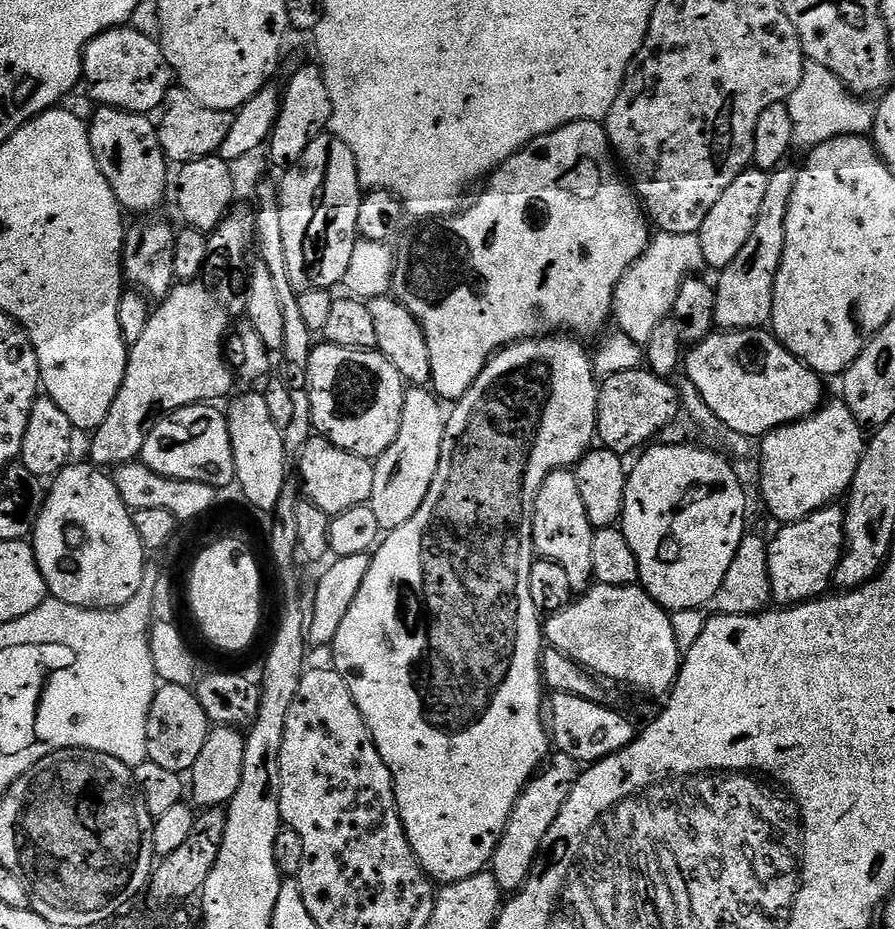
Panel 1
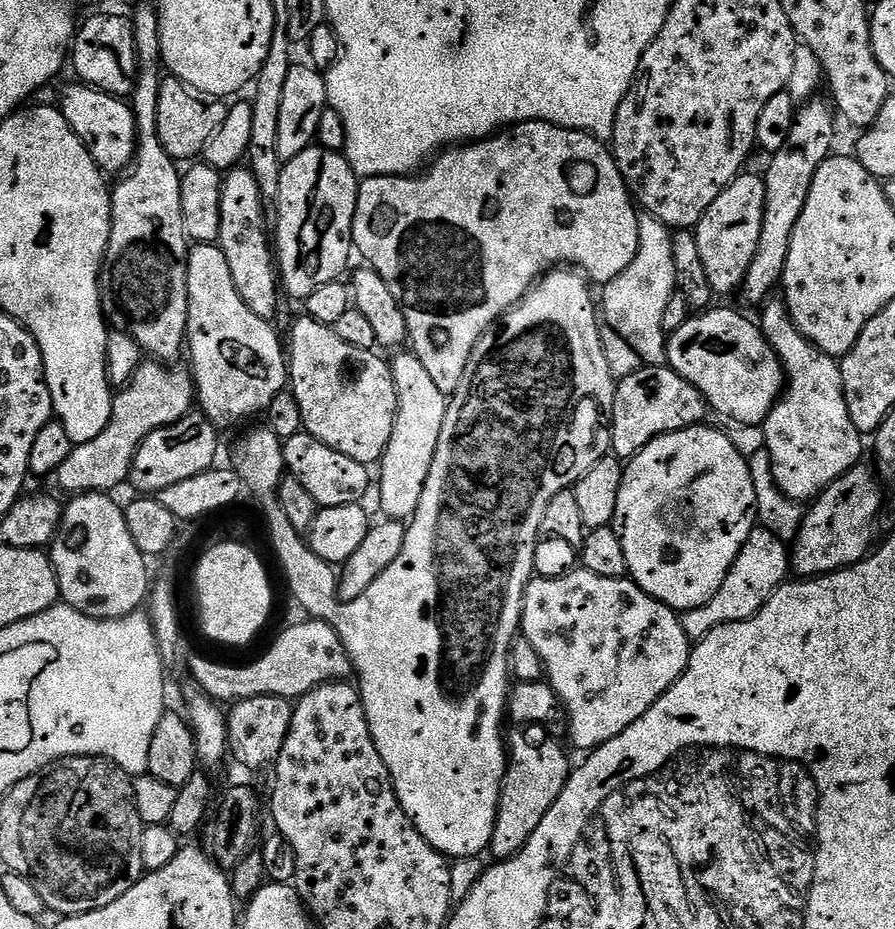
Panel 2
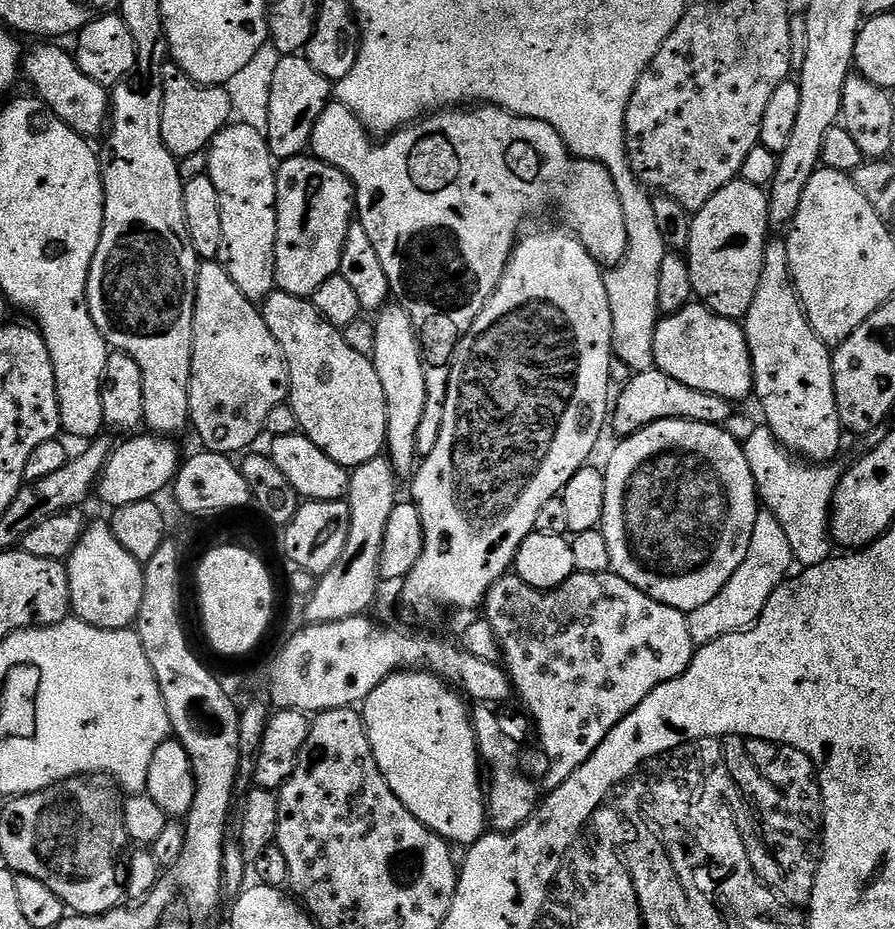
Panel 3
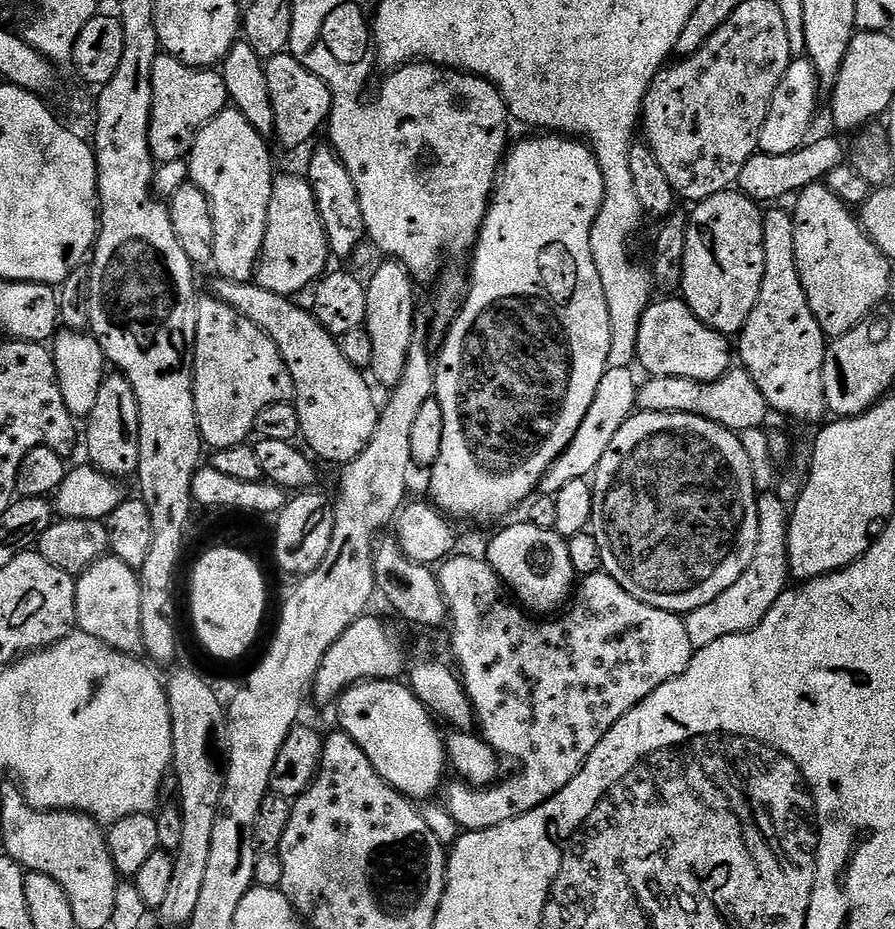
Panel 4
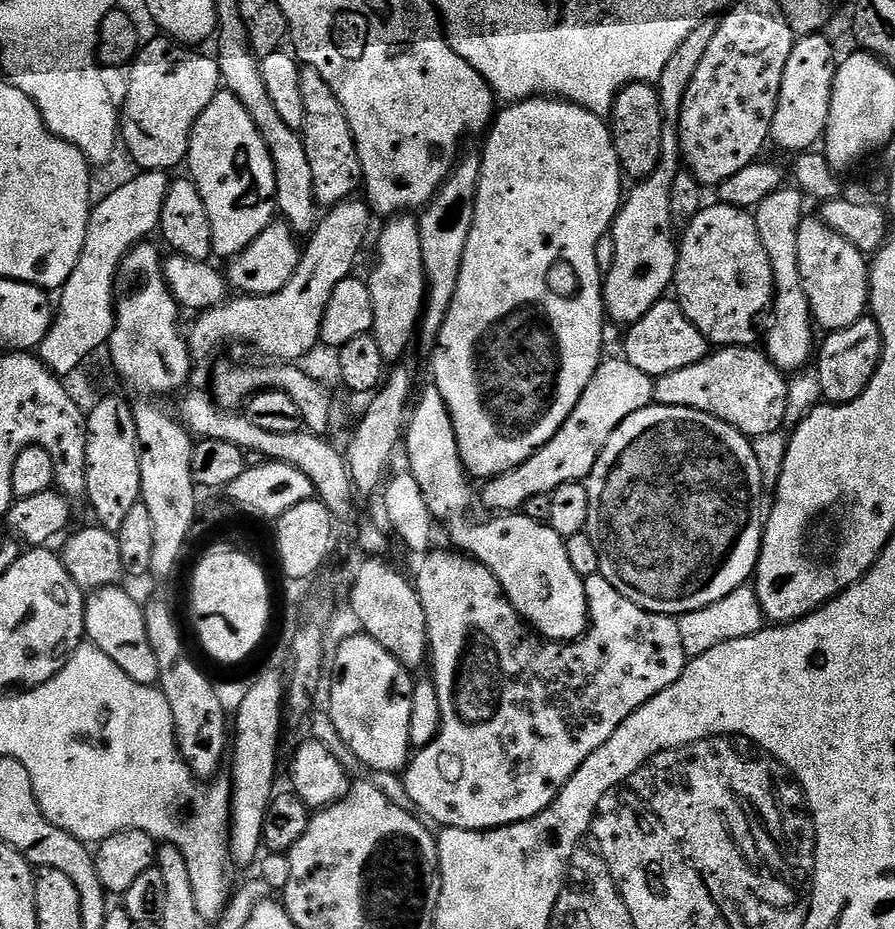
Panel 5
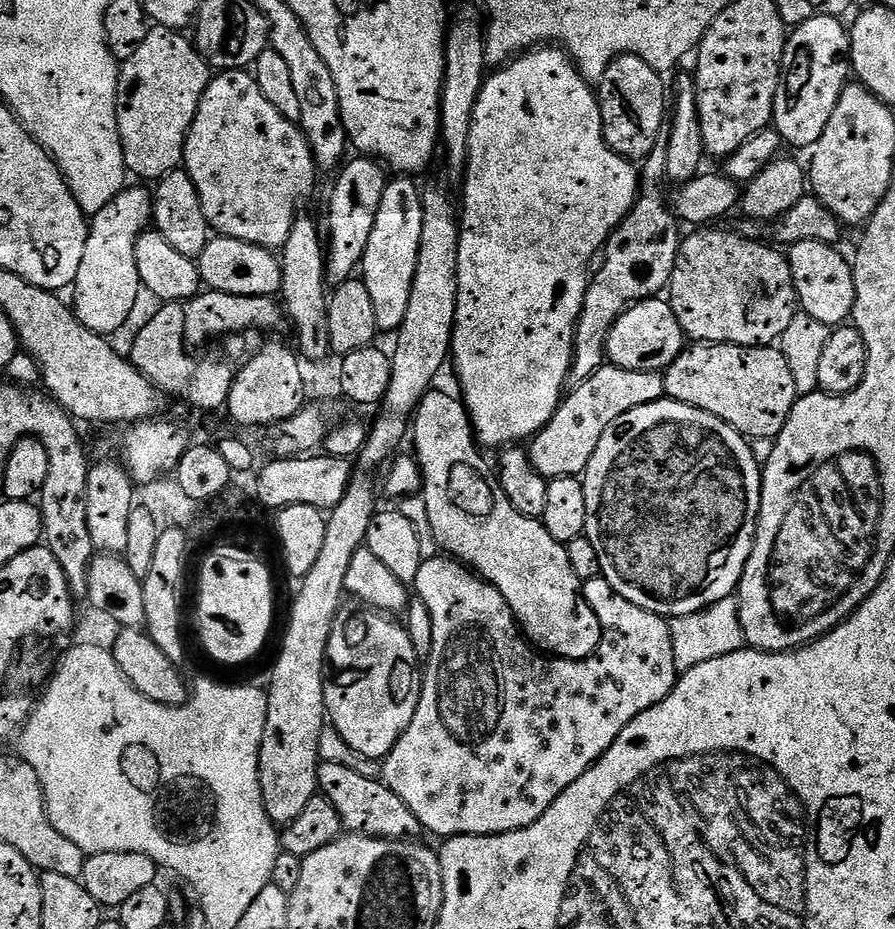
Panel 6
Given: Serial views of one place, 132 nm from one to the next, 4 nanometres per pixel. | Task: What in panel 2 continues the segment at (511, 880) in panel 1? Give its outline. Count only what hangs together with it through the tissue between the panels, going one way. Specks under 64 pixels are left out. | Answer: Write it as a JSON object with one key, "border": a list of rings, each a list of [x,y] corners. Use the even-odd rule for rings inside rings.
{"border":[[[541,724],[516,726],[507,733],[508,770],[500,787],[500,801],[494,822],[494,834],[488,843],[493,861],[510,860],[526,846],[530,834],[538,830],[542,818],[550,814],[550,806],[558,802],[558,794],[572,775],[573,761],[568,761],[561,741]]]}

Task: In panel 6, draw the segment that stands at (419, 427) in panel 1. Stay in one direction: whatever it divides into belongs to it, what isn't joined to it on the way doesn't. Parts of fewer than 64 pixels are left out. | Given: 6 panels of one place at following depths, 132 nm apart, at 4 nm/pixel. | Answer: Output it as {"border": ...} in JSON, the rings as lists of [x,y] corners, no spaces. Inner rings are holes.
{"border":[[[392,178],[384,188],[382,202],[378,206],[378,218],[374,222],[374,234],[366,246],[362,265],[362,279],[370,298],[374,301],[374,322],[381,333],[395,333],[406,318],[406,305],[410,303],[410,286],[414,286],[414,270],[418,266],[418,250],[422,242],[422,192],[412,178]]]}

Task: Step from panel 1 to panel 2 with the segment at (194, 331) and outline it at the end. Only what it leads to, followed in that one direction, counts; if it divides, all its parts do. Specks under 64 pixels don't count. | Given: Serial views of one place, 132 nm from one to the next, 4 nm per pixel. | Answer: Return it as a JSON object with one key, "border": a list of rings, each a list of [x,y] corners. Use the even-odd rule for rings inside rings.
{"border":[[[142,362],[138,366],[138,370],[131,383],[127,385],[127,387],[117,391],[115,395],[112,397],[112,413],[110,414],[110,422],[106,422],[106,430],[102,430],[102,434],[98,434],[98,438],[94,438],[90,442],[86,442],[85,444],[77,444],[73,447],[72,453],[70,454],[70,458],[66,458],[66,462],[62,462],[62,466],[54,473],[54,480],[57,480],[60,483],[60,488],[64,492],[68,492],[67,494],[83,494],[85,492],[103,492],[105,494],[111,493],[113,490],[111,488],[116,488],[120,483],[127,481],[129,477],[132,475],[132,463],[134,462],[134,458],[138,454],[138,450],[140,449],[140,444],[142,441],[147,438],[150,434],[154,434],[154,430],[162,430],[166,426],[170,426],[171,424],[177,424],[184,416],[189,415],[193,411],[194,401],[196,400],[196,386],[192,383],[191,375],[187,371],[184,372],[180,368],[172,368],[176,366],[169,366],[164,362]]]}

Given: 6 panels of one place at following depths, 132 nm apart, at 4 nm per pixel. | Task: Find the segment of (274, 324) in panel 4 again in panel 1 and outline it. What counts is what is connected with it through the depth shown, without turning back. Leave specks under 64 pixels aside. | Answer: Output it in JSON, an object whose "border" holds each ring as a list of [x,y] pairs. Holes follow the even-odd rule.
{"border":[[[327,342],[317,343],[310,354],[308,381],[315,435],[324,436],[330,442],[334,442],[334,446],[350,450],[350,454],[358,454],[358,458],[366,458],[373,462],[382,454],[386,454],[390,446],[394,446],[398,430],[402,426],[406,381],[381,352],[367,348],[347,348]]]}

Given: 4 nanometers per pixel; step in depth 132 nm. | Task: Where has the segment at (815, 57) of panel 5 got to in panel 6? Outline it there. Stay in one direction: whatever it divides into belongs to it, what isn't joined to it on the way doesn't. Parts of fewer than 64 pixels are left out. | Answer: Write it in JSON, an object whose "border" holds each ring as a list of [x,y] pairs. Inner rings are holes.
{"border":[[[810,16],[806,22],[791,29],[788,45],[784,48],[784,71],[780,73],[780,89],[774,102],[772,124],[785,145],[793,144],[796,148],[811,149],[822,138],[822,130],[838,106],[842,90],[850,83],[850,42],[848,28],[843,19],[835,16]]]}

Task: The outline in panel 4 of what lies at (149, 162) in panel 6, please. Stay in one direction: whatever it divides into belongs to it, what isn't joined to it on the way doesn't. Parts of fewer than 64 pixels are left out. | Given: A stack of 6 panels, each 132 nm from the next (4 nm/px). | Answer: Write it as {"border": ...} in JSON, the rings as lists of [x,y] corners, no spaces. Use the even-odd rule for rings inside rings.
{"border":[[[161,54],[154,62],[152,75],[154,102],[150,114],[150,150],[157,165],[183,160],[189,155],[196,136],[230,101],[226,82],[219,71],[195,68],[178,58]]]}

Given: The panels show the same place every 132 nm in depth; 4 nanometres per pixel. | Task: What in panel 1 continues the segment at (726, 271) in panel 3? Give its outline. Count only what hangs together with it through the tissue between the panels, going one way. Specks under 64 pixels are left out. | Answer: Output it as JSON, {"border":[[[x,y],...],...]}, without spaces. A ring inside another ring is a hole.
{"border":[[[755,166],[748,167],[745,172],[738,174],[738,178],[734,178],[734,182],[730,182],[730,186],[726,186],[722,198],[718,198],[710,214],[706,214],[706,222],[702,222],[698,235],[702,242],[704,263],[709,269],[719,270],[730,266],[742,246],[746,246],[754,230],[754,222],[758,222],[758,214],[762,214],[762,197],[766,194],[768,177],[767,171]]]}

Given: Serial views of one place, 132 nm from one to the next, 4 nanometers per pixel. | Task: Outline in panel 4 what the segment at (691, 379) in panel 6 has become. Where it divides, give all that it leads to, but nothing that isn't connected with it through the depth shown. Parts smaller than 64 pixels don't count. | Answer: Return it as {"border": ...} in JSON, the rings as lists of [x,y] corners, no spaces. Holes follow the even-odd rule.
{"border":[[[733,367],[722,378],[710,382],[698,382],[690,378],[648,376],[636,389],[636,407],[642,412],[681,412],[698,418],[706,418],[731,432],[739,434],[750,427],[764,428],[764,419],[770,409],[762,390],[758,390],[754,378],[743,367]]]}

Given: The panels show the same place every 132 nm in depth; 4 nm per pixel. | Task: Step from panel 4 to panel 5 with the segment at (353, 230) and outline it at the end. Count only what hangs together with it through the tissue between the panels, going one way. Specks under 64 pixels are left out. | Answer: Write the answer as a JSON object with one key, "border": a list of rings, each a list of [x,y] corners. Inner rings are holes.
{"border":[[[307,66],[301,67],[300,81],[302,98],[306,102],[302,139],[314,177],[316,203],[320,206],[333,206],[343,200],[351,200],[361,191],[364,175],[354,134],[350,130],[350,122],[346,122],[346,110],[342,110],[342,102],[334,98],[334,90],[330,90],[330,82],[326,82],[326,78],[318,74],[318,70]]]}

